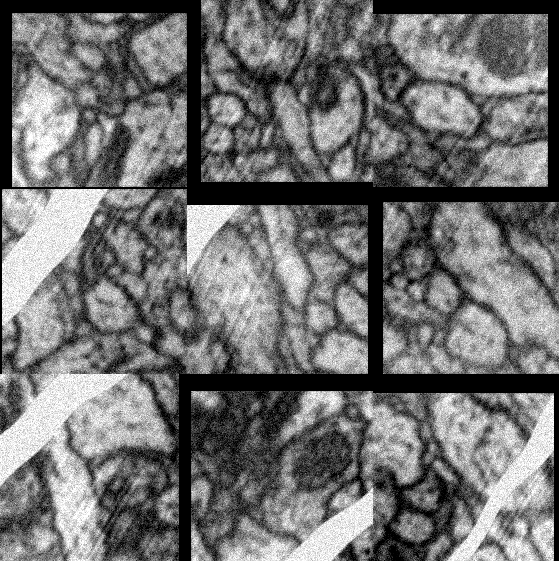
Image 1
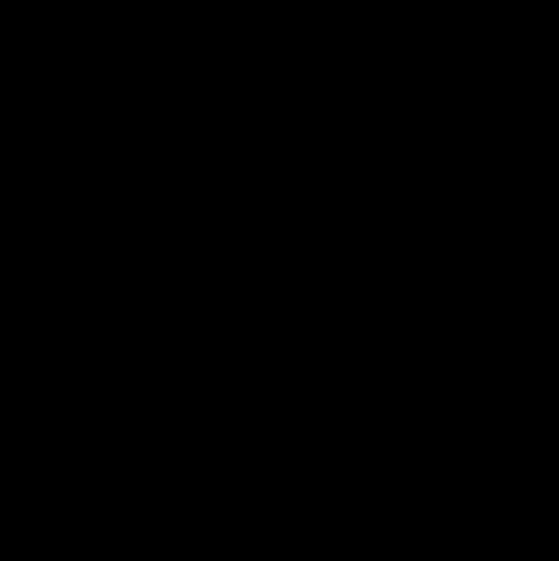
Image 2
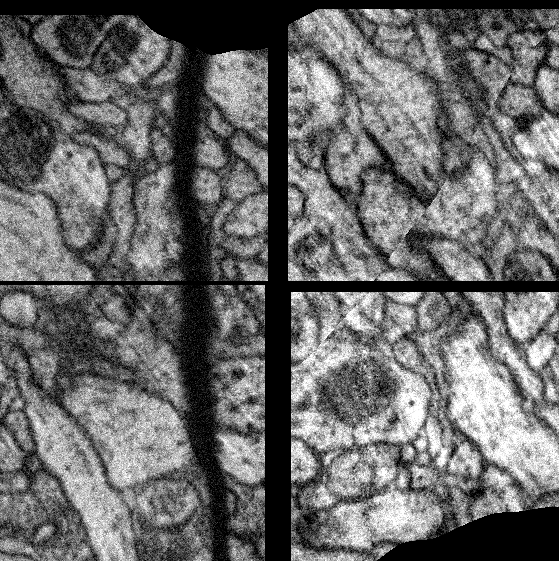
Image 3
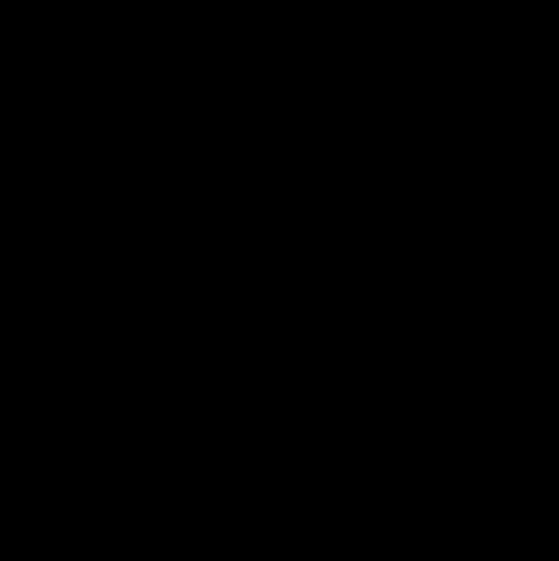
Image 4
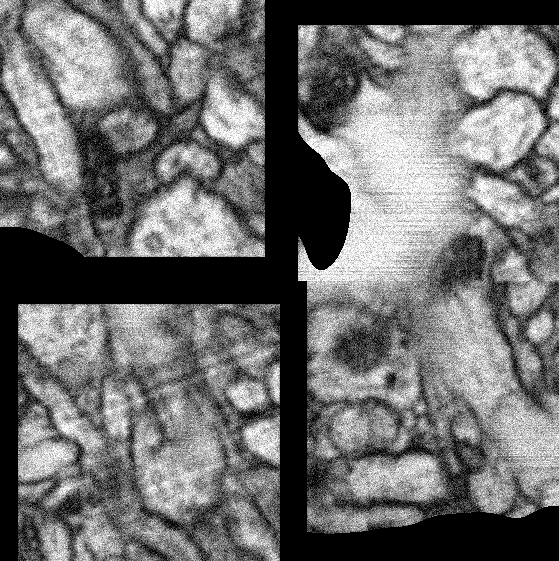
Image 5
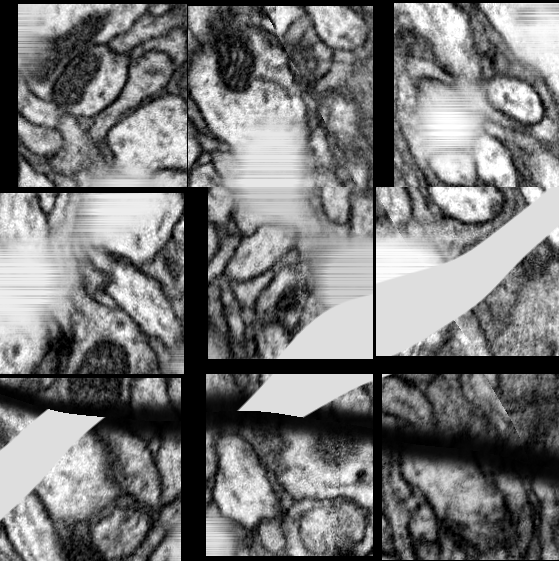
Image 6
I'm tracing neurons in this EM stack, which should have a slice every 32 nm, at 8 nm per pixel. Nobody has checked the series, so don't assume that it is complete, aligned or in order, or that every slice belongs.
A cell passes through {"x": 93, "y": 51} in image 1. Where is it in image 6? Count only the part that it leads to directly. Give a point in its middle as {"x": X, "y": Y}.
{"x": 42, "y": 141}

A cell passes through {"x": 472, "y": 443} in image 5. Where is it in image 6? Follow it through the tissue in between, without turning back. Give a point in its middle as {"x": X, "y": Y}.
{"x": 423, "y": 526}

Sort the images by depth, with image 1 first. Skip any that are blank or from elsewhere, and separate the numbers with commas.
1, 3, 5, 6

